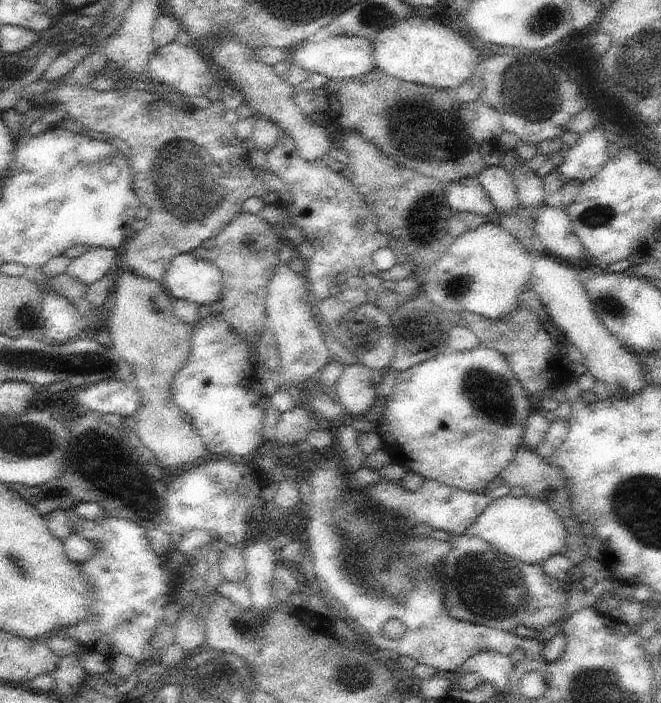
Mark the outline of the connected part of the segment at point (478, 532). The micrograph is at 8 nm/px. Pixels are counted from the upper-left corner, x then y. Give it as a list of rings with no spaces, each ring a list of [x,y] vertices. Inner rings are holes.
[[[503,496],[493,500],[477,518],[463,530],[463,534],[481,538],[489,546],[509,554],[511,558],[517,558],[525,564],[543,564],[547,558],[563,554],[565,552],[565,540],[567,540],[567,530],[559,516],[541,500],[533,500],[529,496],[513,498],[513,496]]]

